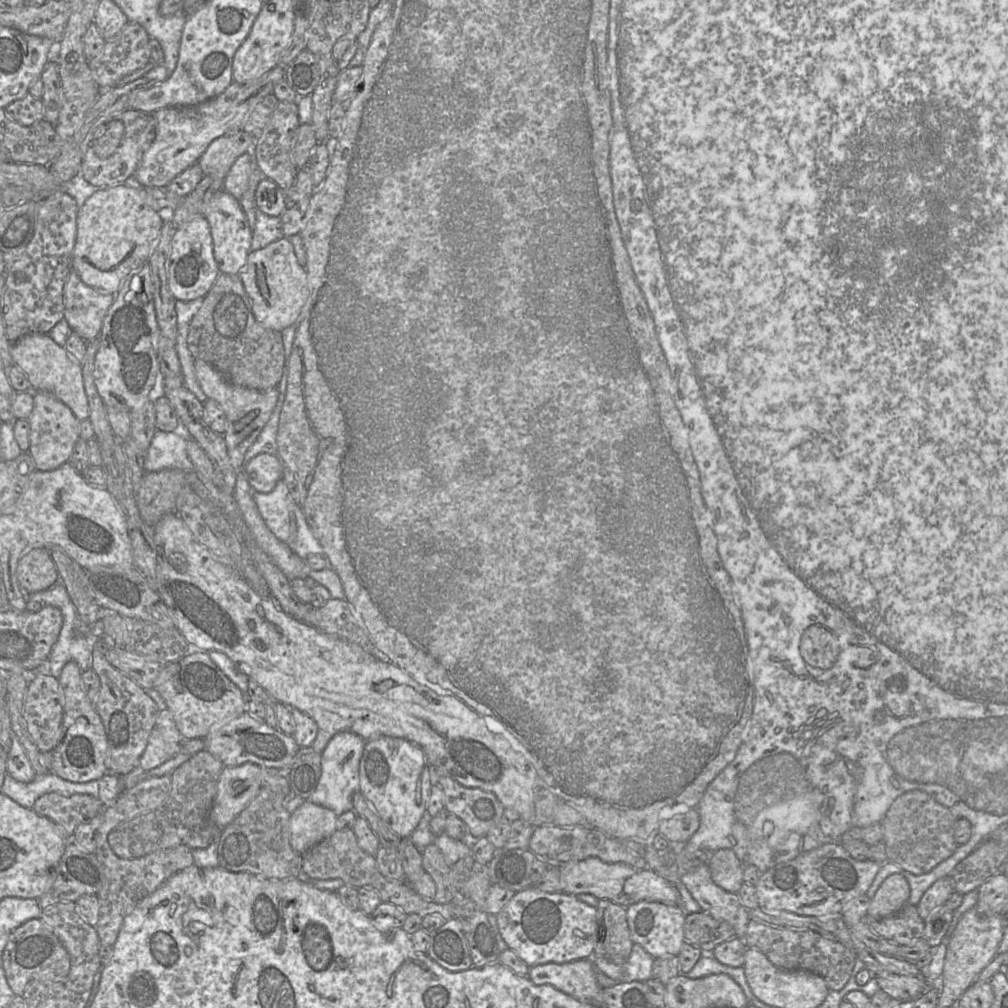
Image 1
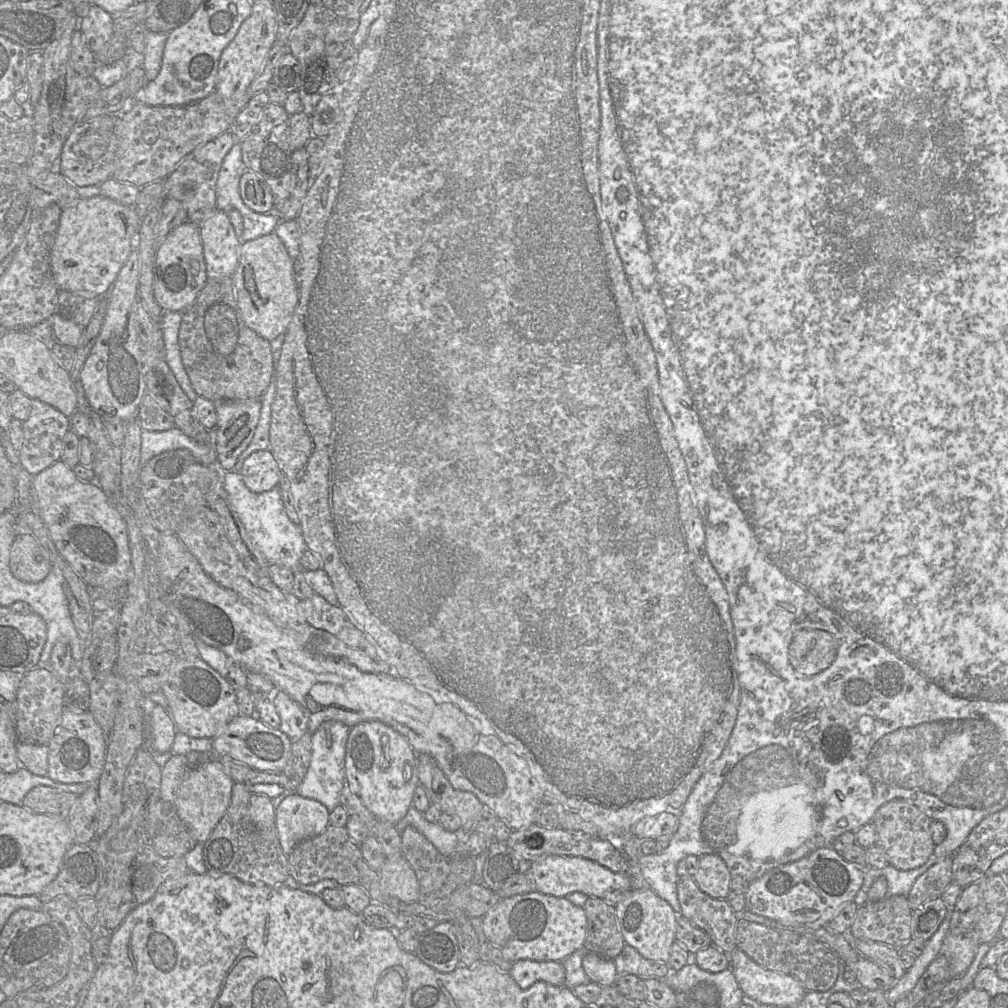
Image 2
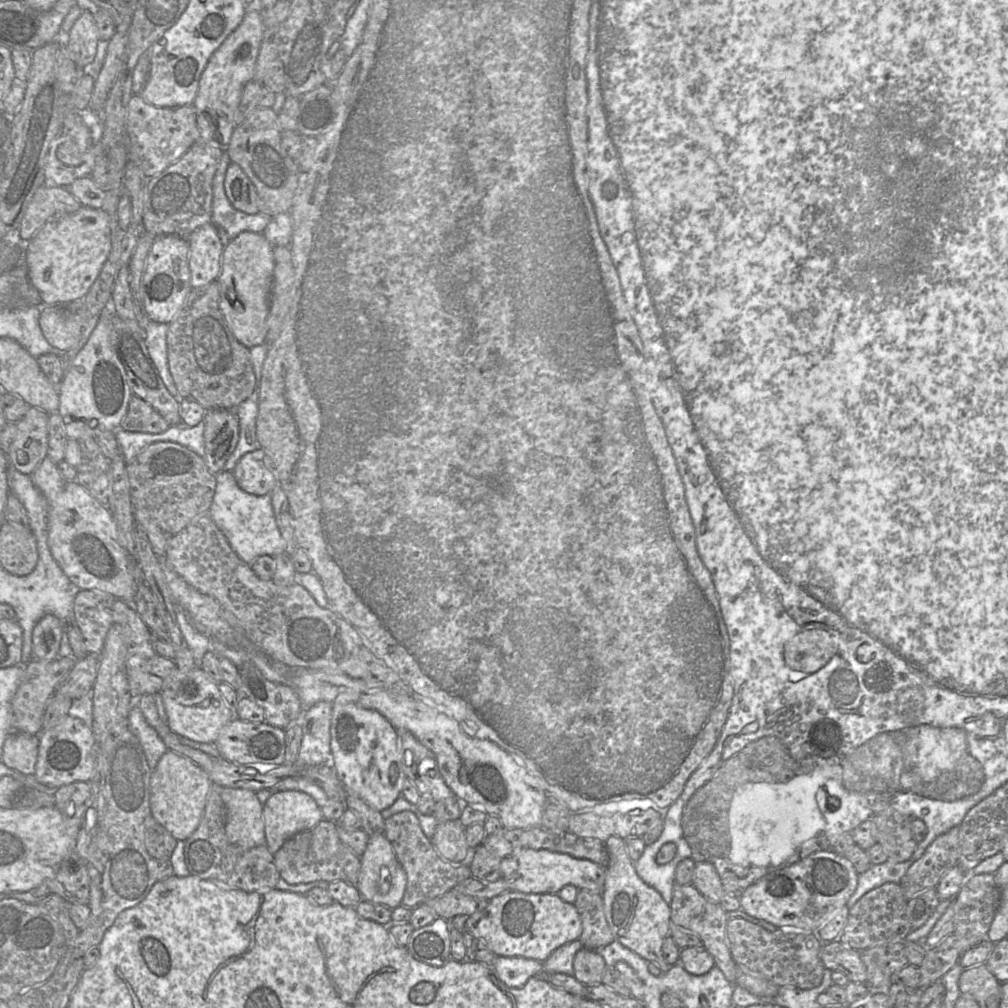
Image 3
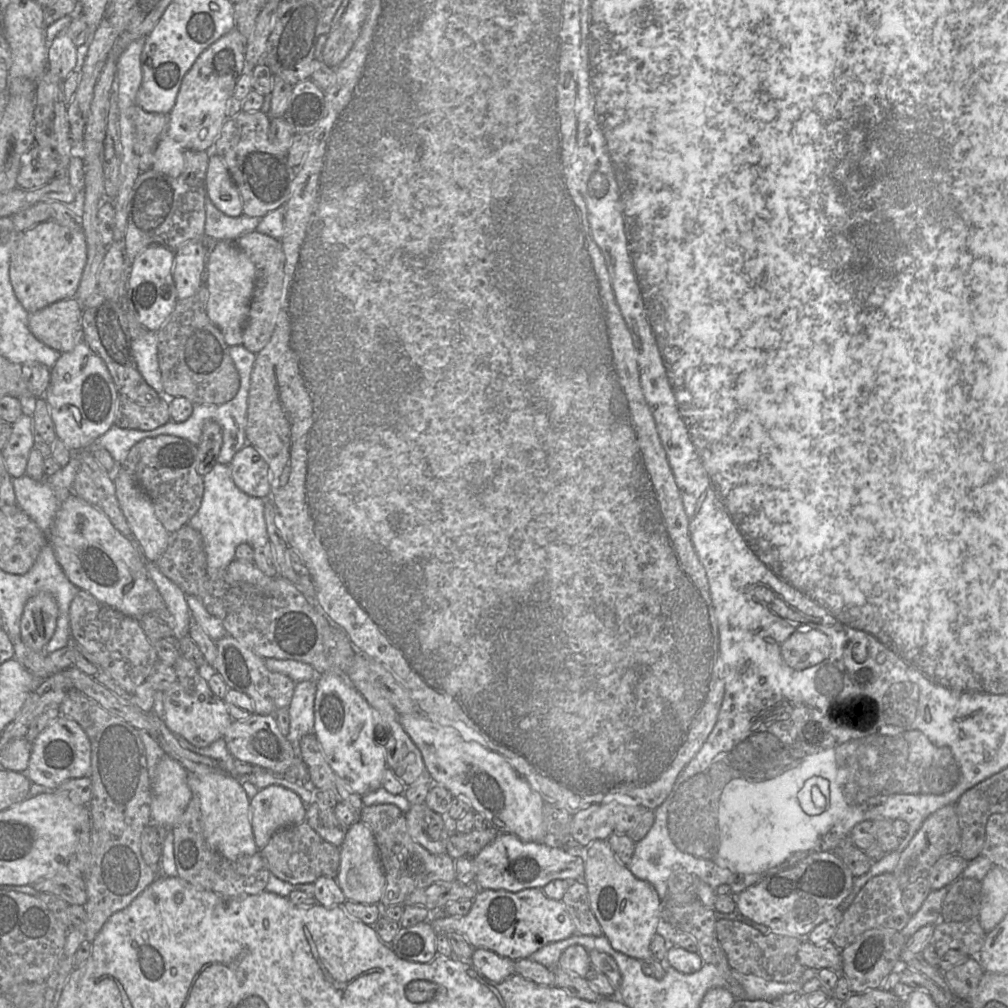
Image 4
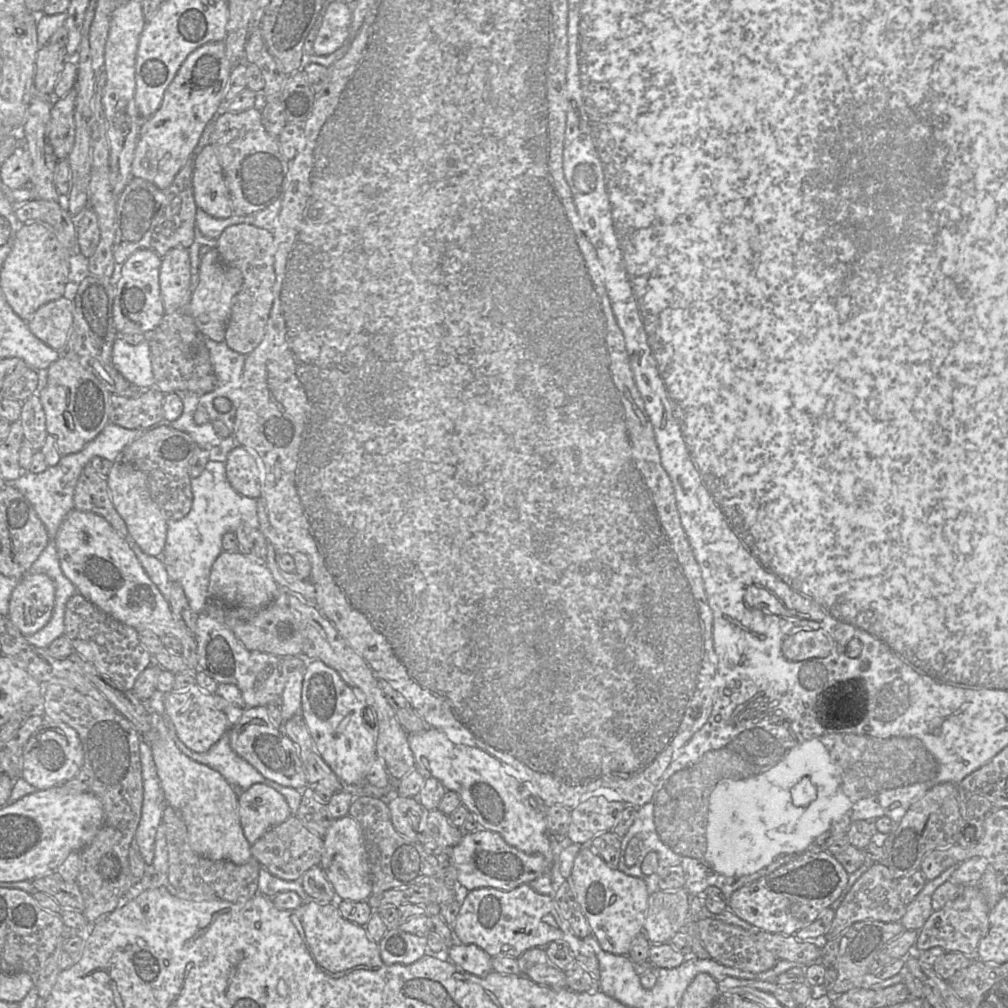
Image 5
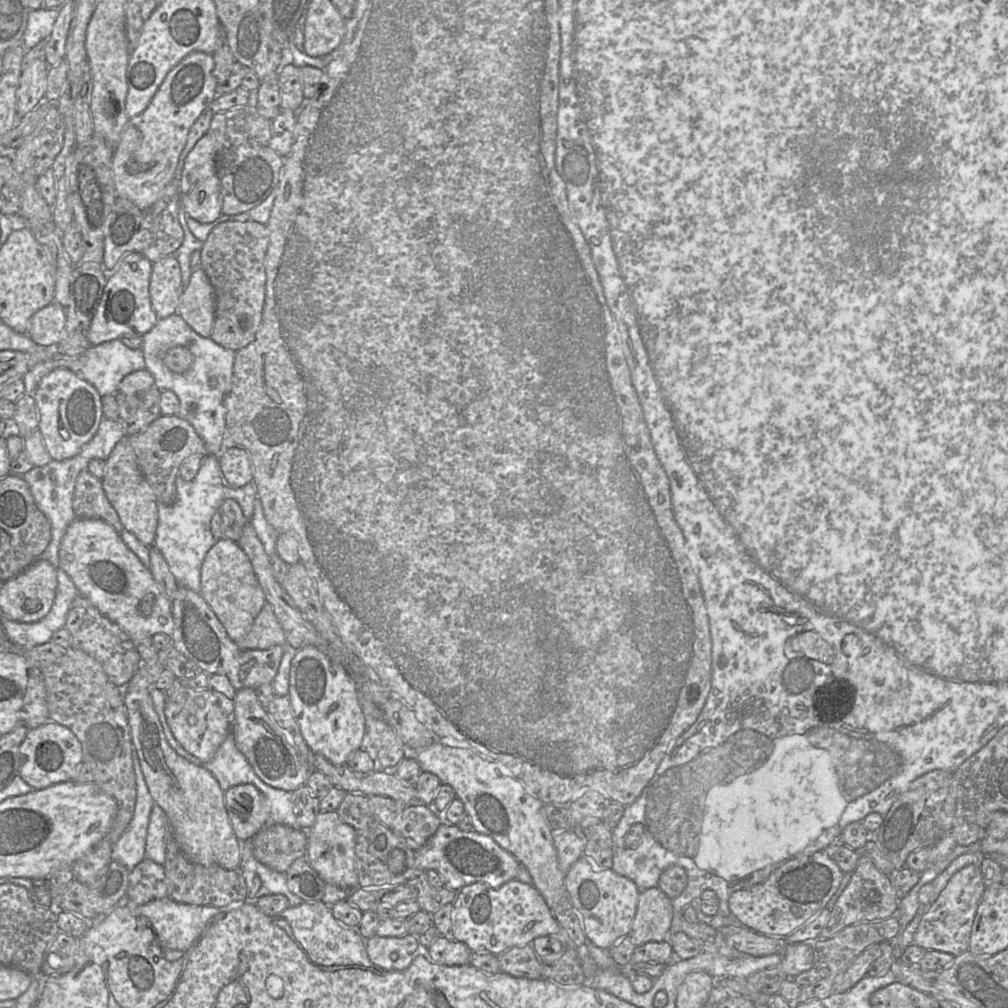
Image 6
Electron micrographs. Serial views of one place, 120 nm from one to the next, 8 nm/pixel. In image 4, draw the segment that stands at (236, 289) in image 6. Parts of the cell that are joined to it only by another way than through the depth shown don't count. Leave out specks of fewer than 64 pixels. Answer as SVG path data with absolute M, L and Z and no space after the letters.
M258 231L240 236L235 240L235 244L250 257L257 270L255 288L242 333L242 346L257 354L269 342L280 312L285 278L285 254L279 240Z

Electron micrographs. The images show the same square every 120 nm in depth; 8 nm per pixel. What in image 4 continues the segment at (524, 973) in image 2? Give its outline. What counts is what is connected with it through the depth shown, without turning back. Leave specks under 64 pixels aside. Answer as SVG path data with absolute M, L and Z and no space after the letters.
M485 948L474 950L470 964L486 980L501 982L515 974L515 961Z

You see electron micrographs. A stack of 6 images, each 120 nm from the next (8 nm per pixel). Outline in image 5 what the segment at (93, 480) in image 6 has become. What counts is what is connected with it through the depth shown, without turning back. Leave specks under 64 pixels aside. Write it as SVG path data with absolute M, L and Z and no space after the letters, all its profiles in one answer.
M87 464L81 471L74 492L74 509L104 517L122 537L129 535L123 518L115 509L106 477Z

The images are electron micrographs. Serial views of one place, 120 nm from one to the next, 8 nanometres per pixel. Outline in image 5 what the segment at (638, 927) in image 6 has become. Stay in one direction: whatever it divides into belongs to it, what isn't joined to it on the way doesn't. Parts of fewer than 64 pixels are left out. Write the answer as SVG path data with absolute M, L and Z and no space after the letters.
M680 890L656 891L649 895L643 932L652 944L670 943L690 919L689 893Z

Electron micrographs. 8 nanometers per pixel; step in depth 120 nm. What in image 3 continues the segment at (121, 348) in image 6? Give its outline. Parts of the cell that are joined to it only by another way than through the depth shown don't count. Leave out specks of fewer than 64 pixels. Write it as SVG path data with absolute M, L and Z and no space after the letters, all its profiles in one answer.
M149 321L145 328L145 342L149 355L155 364L165 387L175 399L180 400L183 398L180 397L168 369L166 346L167 330L168 324Z

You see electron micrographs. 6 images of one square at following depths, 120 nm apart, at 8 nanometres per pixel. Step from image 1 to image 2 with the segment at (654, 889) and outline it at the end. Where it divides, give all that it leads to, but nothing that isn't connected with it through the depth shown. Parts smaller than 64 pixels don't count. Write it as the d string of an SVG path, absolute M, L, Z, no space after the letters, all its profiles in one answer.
M546 856L532 862L529 871L534 878L535 891L556 897L582 892L613 906L635 887L635 881L629 873L612 872L595 861L577 856Z

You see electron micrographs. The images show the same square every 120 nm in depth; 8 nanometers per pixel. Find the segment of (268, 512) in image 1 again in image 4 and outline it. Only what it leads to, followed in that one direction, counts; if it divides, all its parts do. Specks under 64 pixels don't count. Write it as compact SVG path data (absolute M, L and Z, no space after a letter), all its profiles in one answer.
M217 463L203 476L204 494L201 506L188 525L200 532L207 557L207 573L212 579L224 579L227 566L236 559L236 547L249 544L259 547L269 543L264 516L265 499L242 492L233 482L229 465Z

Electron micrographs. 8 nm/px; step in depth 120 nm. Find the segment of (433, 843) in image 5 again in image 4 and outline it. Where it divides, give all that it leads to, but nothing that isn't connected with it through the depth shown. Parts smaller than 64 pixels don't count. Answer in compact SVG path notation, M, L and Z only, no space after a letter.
M494 828L484 831L472 830L468 833L453 831L448 839L446 854L454 860L462 857L474 858L498 835L499 832Z

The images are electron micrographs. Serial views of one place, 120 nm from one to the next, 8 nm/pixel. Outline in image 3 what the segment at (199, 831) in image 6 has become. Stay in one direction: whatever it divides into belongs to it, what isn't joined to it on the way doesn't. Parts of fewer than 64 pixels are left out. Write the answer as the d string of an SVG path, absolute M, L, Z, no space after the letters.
M222 787L221 799L226 810L225 832L228 840L246 849L266 845L263 804L256 792Z

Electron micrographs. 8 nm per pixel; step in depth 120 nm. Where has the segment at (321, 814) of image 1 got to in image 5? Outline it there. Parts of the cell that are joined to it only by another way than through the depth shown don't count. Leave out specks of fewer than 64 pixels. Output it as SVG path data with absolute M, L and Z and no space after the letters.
M254 784L239 795L238 806L240 823L251 845L291 816L285 797L264 784Z

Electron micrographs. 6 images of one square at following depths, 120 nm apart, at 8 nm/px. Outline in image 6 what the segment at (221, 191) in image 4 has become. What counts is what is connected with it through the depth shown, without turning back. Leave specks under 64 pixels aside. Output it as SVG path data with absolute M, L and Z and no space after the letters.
M206 133L195 144L184 161L180 177L180 206L185 213L200 223L211 223L223 213L221 188L216 168L216 141Z

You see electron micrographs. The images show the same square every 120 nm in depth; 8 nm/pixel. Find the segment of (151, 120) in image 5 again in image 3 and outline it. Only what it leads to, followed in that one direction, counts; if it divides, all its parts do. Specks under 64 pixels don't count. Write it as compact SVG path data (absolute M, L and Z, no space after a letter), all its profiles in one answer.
M248 9L240 25L211 55L199 81L193 106L199 131L195 144L213 145L226 151L234 128L244 86L254 80L255 65L265 30L261 15Z

